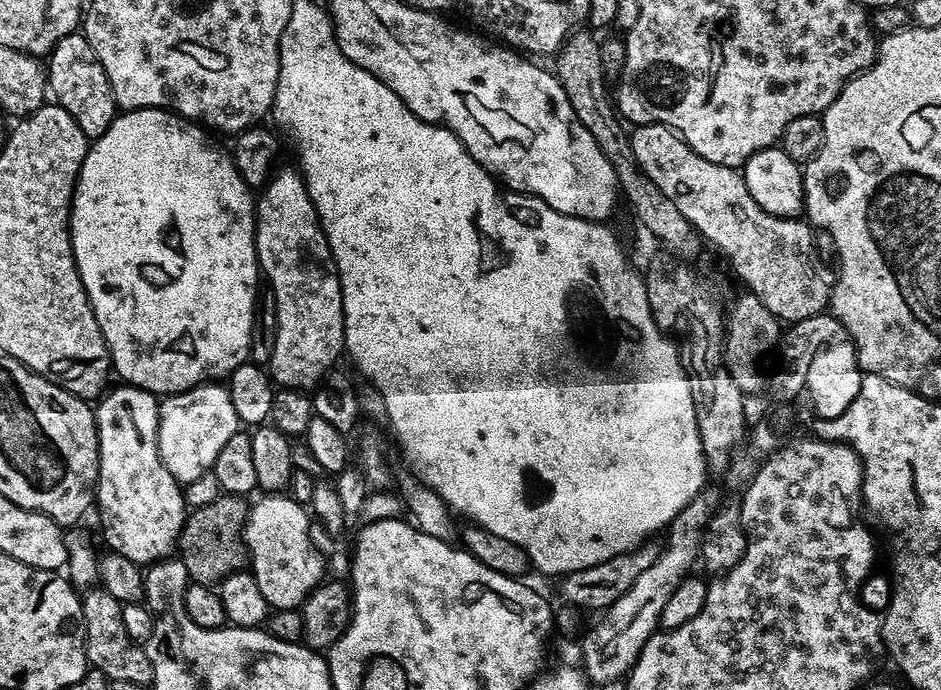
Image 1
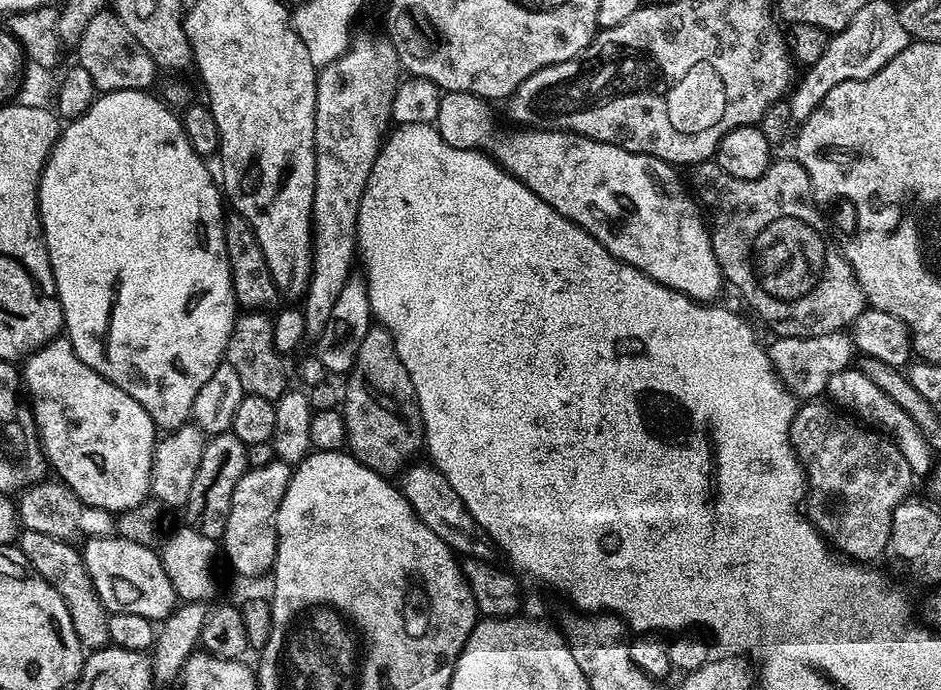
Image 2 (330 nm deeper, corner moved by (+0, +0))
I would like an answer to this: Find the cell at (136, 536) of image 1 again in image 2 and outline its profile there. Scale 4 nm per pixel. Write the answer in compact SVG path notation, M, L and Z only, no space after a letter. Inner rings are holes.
M66 338L50 341L27 357L23 364L22 384L30 397L32 416L36 419L36 429L40 431L51 471L60 475L57 477L80 499L81 505L88 507L89 504L92 508L119 514L145 503L152 490L152 455L158 439L158 429L150 414L146 414L126 390L114 386L86 366Z

